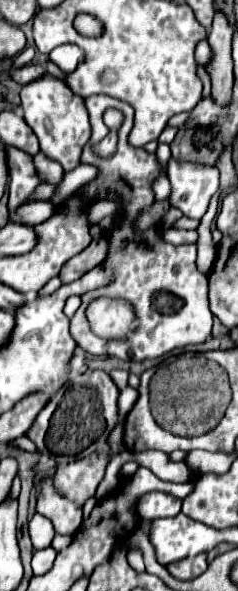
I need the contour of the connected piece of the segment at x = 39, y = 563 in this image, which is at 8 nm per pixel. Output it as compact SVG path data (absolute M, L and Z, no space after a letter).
M47 547L47 549L43 549L43 551L35 551L33 553L33 561L31 561L31 565L33 565L33 573L35 575L41 575L41 573L48 572L55 560L55 549L53 547Z

